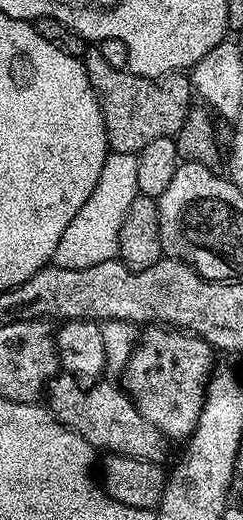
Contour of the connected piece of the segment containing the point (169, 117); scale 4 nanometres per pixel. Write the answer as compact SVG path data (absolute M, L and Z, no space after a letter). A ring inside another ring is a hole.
M90 51L86 52L83 59L83 68L87 70L89 81L95 86L95 93L99 96L99 108L103 114L105 129L107 130L108 148L117 153L129 153L136 156L141 149L145 149L145 145L149 145L149 141L157 141L157 137L175 136L181 129L181 121L185 121L187 112L193 103L193 88L190 78L183 73L172 73L150 79L149 77L134 75L132 71L126 69L118 71L117 68L110 67L103 60L101 52Z

